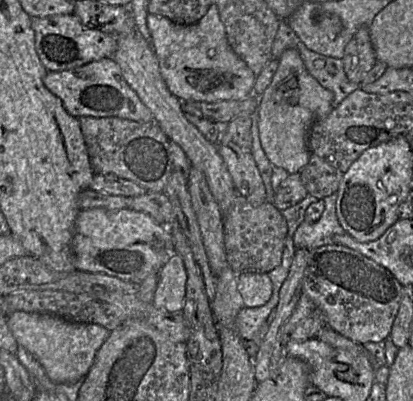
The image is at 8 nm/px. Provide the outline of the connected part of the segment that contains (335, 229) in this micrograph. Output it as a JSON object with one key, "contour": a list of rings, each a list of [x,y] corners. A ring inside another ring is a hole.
{"contour":[[[333,194],[323,199],[324,211],[319,220],[313,223],[303,221],[293,235],[296,249],[315,249],[321,246],[334,244],[335,235],[344,235],[346,232],[340,225],[336,215],[337,195]]]}

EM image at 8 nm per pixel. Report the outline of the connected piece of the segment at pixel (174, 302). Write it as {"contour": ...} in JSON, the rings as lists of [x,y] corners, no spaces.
{"contour":[[[174,253],[157,273],[158,283],[152,304],[171,313],[182,312],[187,282],[184,260]]]}

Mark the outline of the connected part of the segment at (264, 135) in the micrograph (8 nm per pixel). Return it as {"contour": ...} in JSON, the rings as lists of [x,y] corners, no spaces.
{"contour":[[[295,48],[285,50],[279,58],[278,68],[266,90],[259,96],[257,124],[260,144],[270,163],[283,168],[288,174],[299,173],[309,162],[311,152],[307,145],[311,126],[319,119],[327,116],[334,108],[334,94],[325,89],[308,72],[300,53]]]}

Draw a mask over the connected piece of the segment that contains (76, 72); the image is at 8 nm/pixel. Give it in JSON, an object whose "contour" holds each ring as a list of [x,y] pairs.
{"contour":[[[113,58],[94,61],[73,70],[48,72],[45,87],[57,96],[73,117],[119,117],[136,122],[153,122],[149,108],[125,81],[120,66]]]}

